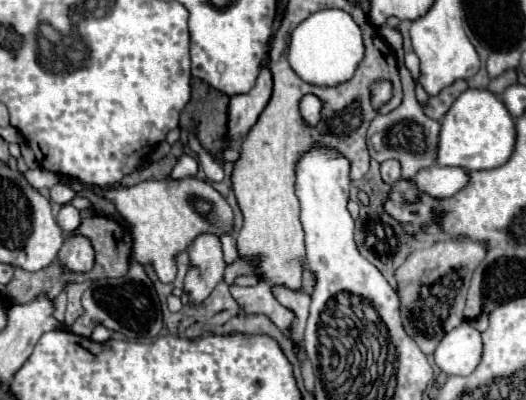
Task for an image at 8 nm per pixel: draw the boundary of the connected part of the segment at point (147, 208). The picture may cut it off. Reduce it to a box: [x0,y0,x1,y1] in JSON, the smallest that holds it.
[60,176,233,282]

